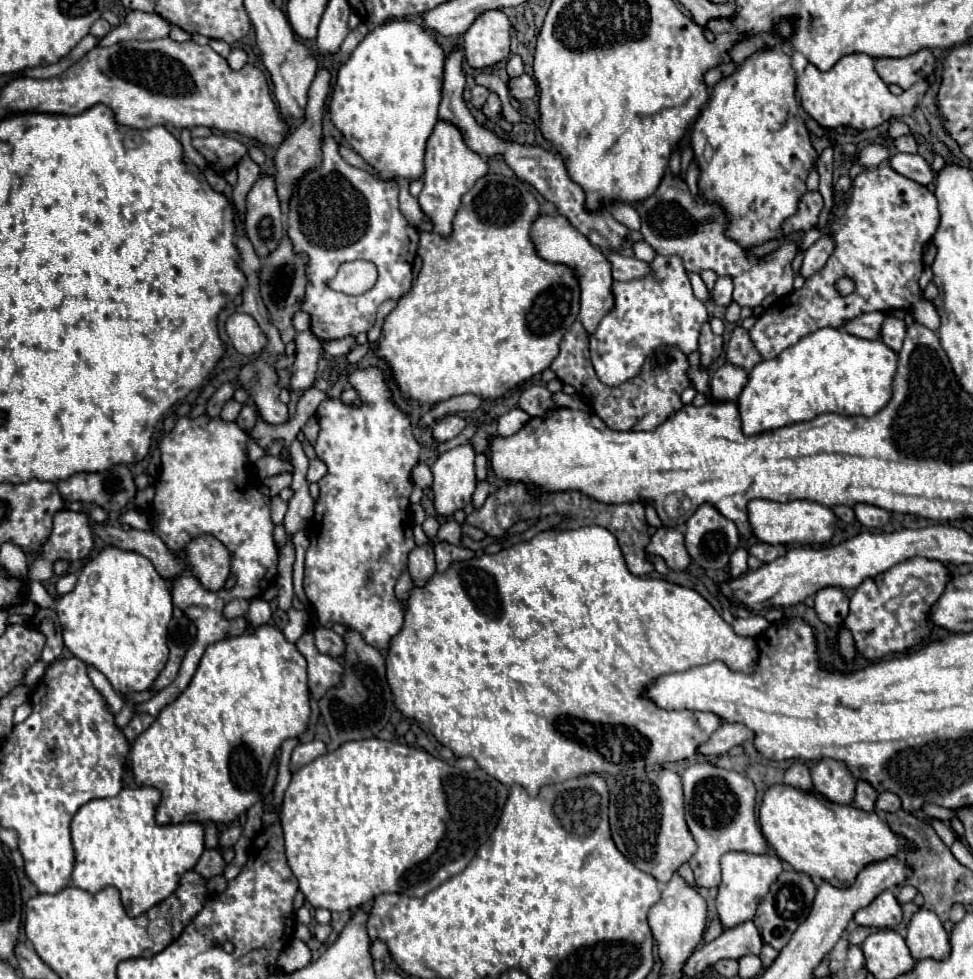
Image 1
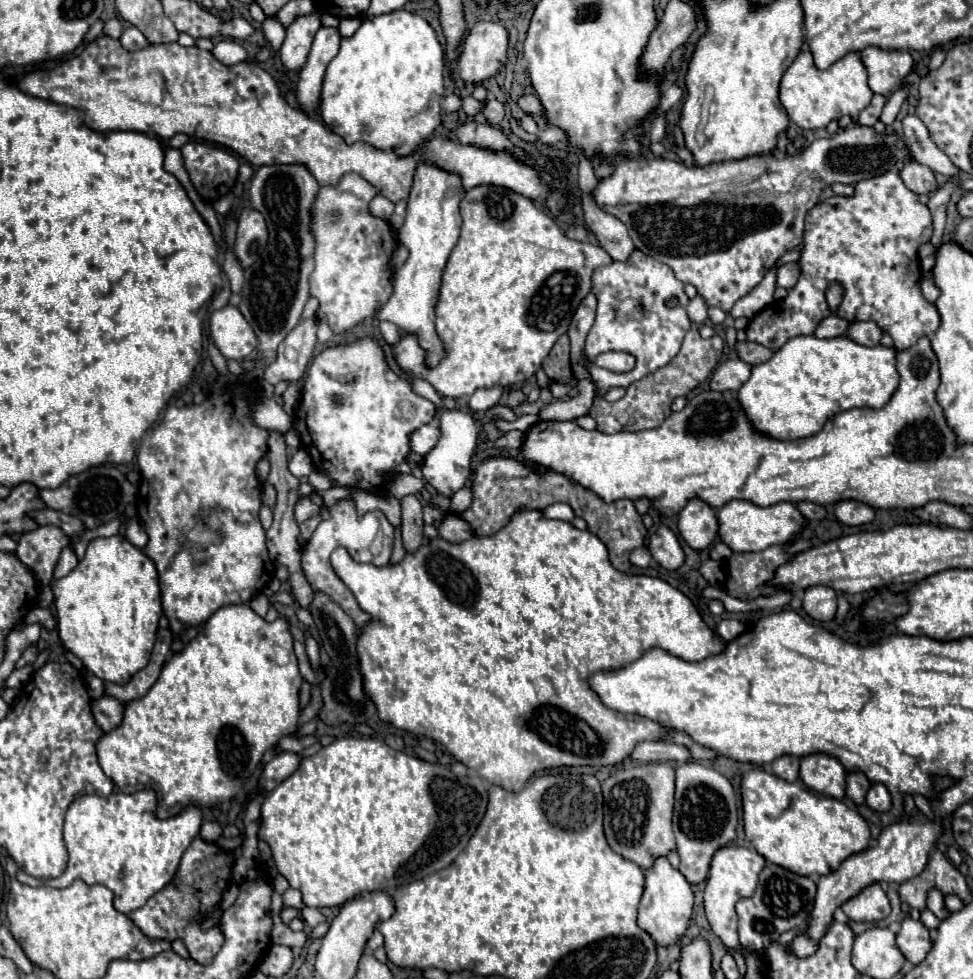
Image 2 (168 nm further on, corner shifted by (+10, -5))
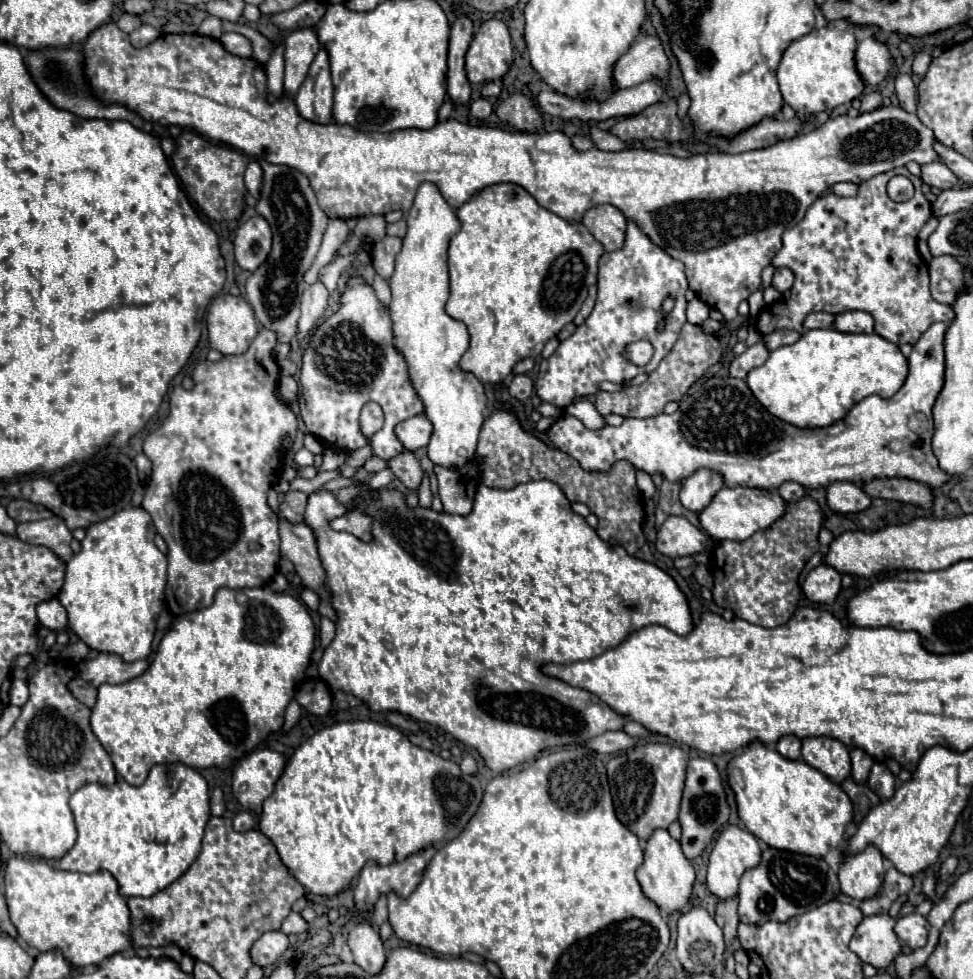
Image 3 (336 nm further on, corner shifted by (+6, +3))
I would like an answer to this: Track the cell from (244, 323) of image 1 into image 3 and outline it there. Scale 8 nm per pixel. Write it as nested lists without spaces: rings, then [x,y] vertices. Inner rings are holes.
[[[221,294],[209,306],[207,330],[215,350],[221,354],[241,354],[255,340],[259,326],[245,298]]]

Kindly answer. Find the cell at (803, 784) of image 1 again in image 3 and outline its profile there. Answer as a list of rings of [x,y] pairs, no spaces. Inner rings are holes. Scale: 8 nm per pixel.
[[[785,736],[777,742],[777,752],[783,758],[789,760],[799,760],[801,758],[801,740],[797,736]]]

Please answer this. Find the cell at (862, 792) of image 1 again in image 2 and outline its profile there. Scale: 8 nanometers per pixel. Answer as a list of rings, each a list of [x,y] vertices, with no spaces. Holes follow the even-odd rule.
[[[849,772],[847,774],[847,796],[851,798],[853,804],[863,804],[865,802],[865,796],[867,796],[867,790],[869,790],[871,782],[867,780],[867,776],[863,772]]]

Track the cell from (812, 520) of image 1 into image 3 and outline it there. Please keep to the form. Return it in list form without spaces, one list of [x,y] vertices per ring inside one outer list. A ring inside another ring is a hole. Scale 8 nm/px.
[[[721,488],[711,504],[699,514],[701,526],[715,538],[715,540],[747,540],[759,530],[767,530],[773,526],[787,510],[787,502],[779,496],[777,490],[759,490],[759,488]]]

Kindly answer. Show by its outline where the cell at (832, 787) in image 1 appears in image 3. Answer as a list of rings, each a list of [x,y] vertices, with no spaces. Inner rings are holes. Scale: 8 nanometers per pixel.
[[[805,738],[801,758],[805,764],[823,772],[829,780],[837,784],[843,784],[843,780],[851,776],[849,748],[835,738]]]

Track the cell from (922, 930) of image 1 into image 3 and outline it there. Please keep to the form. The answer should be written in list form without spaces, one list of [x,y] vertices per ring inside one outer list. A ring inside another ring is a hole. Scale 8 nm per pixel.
[[[913,912],[907,916],[901,916],[895,924],[895,934],[911,948],[923,948],[927,944],[927,932],[929,932],[929,922],[925,916]]]

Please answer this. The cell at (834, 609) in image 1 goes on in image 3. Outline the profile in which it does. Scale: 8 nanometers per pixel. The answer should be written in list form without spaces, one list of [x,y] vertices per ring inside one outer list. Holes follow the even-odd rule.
[[[819,564],[817,568],[813,568],[803,582],[805,596],[815,604],[831,604],[837,598],[839,590],[841,574],[827,564]]]

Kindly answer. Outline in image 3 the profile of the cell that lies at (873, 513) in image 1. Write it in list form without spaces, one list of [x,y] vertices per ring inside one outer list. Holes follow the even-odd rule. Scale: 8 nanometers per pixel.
[[[833,482],[831,486],[827,486],[827,504],[835,512],[849,514],[867,510],[871,506],[871,498],[861,486],[853,482]]]

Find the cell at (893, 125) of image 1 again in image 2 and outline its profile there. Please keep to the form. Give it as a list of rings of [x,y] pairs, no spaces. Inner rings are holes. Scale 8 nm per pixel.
[[[907,84],[907,86],[901,86],[899,90],[895,90],[895,92],[889,96],[889,100],[887,100],[885,108],[883,108],[883,114],[881,114],[881,122],[885,122],[887,126],[893,124],[893,120],[895,120],[895,116],[897,116],[897,112],[899,112],[901,104],[905,102],[907,94],[909,94],[909,84]]]

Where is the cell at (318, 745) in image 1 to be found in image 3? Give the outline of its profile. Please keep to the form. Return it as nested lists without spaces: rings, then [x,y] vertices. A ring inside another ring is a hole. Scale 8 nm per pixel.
[[[259,748],[233,770],[233,796],[245,806],[259,812],[265,798],[271,796],[275,782],[285,770],[285,756],[271,748]]]

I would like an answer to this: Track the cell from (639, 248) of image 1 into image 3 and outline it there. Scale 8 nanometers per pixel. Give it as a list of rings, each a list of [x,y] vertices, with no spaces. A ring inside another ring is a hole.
[[[603,204],[591,208],[585,214],[583,224],[603,244],[607,252],[615,252],[625,244],[627,220],[615,206]]]

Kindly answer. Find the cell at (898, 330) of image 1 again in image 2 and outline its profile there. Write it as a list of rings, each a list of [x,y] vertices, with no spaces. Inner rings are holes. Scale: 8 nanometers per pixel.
[[[853,322],[849,326],[849,332],[847,336],[851,340],[855,340],[857,344],[863,344],[863,346],[877,346],[883,332],[881,328],[875,324],[875,322]]]

